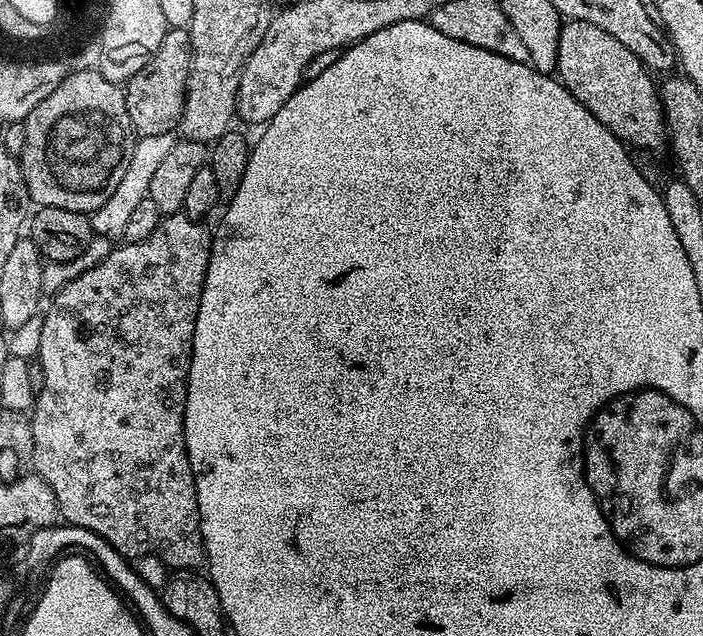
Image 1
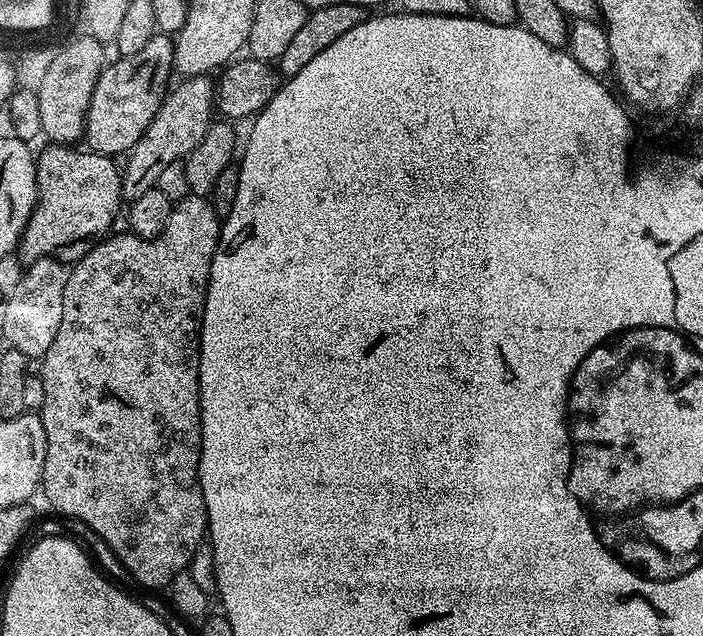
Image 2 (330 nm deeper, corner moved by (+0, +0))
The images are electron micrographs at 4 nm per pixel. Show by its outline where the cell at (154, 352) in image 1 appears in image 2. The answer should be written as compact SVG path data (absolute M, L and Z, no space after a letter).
M189 195L184 200L179 201L173 207L170 214L170 222L166 222L166 226L162 230L162 234L151 238L145 238L135 234L127 234L128 236L109 235L107 238L95 244L91 250L87 252L81 260L75 261L71 265L68 273L68 281L65 284L65 293L62 294L62 320L59 323L58 332L54 336L54 340L50 344L50 348L44 354L45 365L42 374L42 387L46 389L46 398L44 399L44 407L39 409L38 415L40 421L44 424L46 430L46 458L44 459L44 475L42 477L42 496L49 500L58 511L61 517L69 520L77 520L86 526L90 526L90 530L94 530L94 534L98 534L98 538L102 538L106 542L106 546L110 546L110 550L114 550L114 554L122 562L122 566L134 581L145 584L148 588L160 588L168 586L171 580L179 572L187 569L188 563L192 561L194 550L205 539L208 530L208 515L206 514L206 502L202 498L202 486L200 485L200 447L202 446L202 430L200 429L200 323L204 317L204 307L206 306L206 294L208 293L208 279L210 278L210 266L212 259L216 253L216 247L220 241L220 230L222 227L221 217L217 216L212 209L211 199L202 196Z

